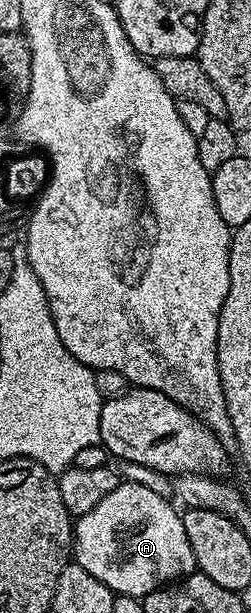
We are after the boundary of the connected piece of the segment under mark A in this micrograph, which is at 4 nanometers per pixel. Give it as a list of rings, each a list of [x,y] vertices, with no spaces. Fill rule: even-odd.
[[[121,482],[112,493],[101,498],[89,514],[78,517],[73,524],[73,560],[81,565],[97,582],[105,582],[116,596],[145,597],[184,576],[196,571],[193,546],[185,534],[182,515],[168,498],[155,494],[148,486]]]

